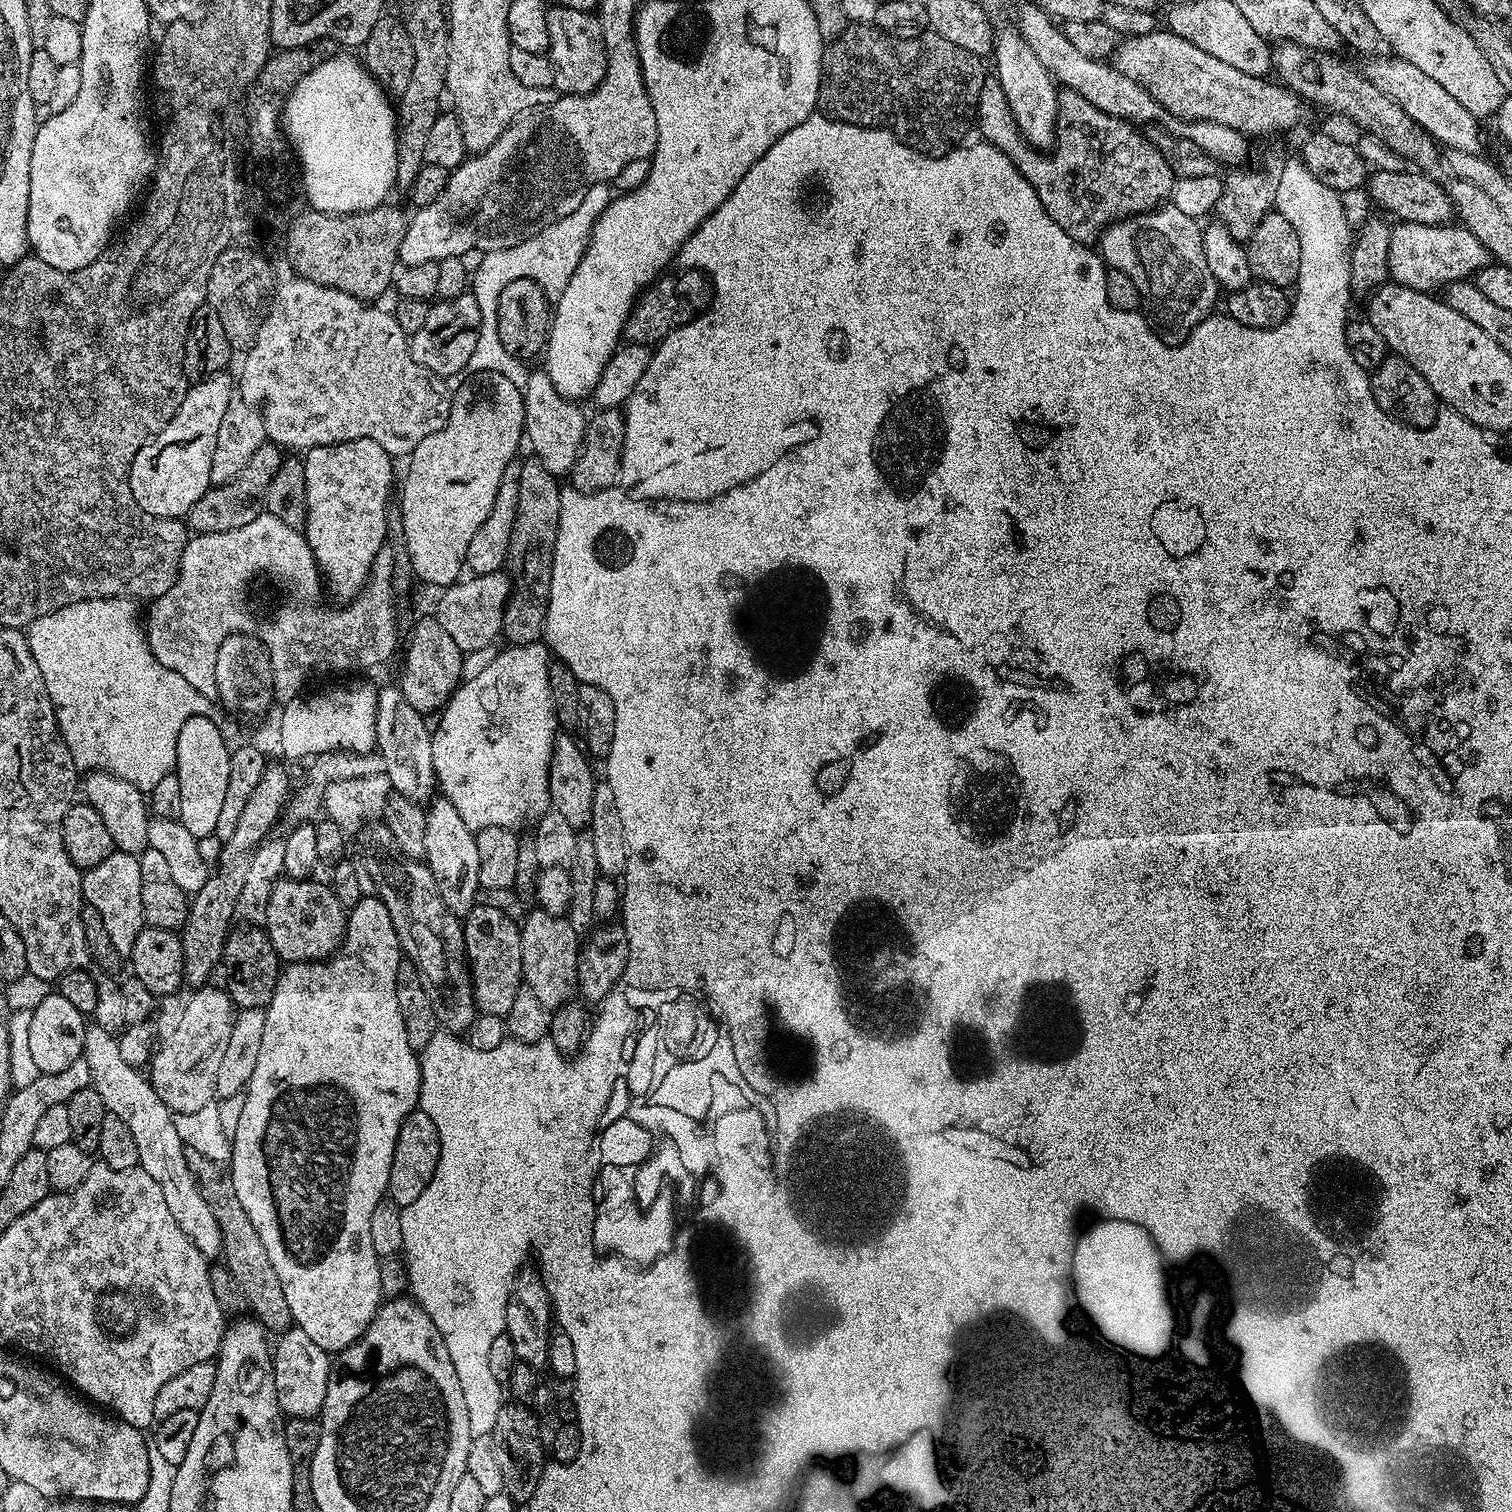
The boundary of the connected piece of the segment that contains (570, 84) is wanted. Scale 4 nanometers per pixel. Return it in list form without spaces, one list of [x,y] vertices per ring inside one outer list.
[[[552,6],[548,9],[546,27],[550,30],[546,55],[554,70],[552,87],[565,96],[581,96],[593,92],[602,82],[608,65],[599,15]]]

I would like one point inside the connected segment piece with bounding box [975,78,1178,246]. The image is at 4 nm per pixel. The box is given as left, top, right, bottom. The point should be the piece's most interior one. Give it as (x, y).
(1101, 169)

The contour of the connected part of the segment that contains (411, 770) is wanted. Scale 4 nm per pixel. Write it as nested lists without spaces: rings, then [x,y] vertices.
[[[392,684],[392,686],[384,688],[382,686],[377,693],[378,708],[375,714],[376,750],[380,753],[380,757],[383,758],[384,770],[387,777],[390,778],[392,789],[402,794],[403,797],[410,797],[416,803],[429,803],[438,788],[436,775],[434,774],[431,727],[429,724],[426,724],[425,720],[427,719],[425,715],[414,709],[414,706],[410,705],[410,702],[406,702],[405,695],[402,694],[397,685]]]

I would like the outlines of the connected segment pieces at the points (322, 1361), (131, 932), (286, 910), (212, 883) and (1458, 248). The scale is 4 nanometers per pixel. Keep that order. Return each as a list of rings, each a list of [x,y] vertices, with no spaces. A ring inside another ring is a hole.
[[[295,1326],[287,1332],[279,1333],[277,1342],[271,1349],[272,1377],[274,1390],[278,1394],[278,1406],[285,1417],[306,1416],[319,1417],[322,1402],[326,1400],[326,1390],[332,1370],[333,1361],[329,1353],[318,1346],[318,1342],[310,1342],[309,1336]]]
[[[113,850],[106,862],[98,862],[98,866],[87,869],[83,877],[85,905],[98,910],[110,933],[110,942],[114,942],[114,950],[118,950],[121,958],[131,957],[134,942],[138,942],[138,934],[146,927],[142,910],[142,870],[139,859],[131,852]]]
[[[281,878],[272,885],[262,924],[281,961],[326,960],[344,943],[344,929],[348,927],[346,908],[327,883],[316,882],[312,878]]]
[[[232,866],[209,875],[206,886],[191,897],[188,906],[188,917],[182,931],[179,933],[184,951],[184,984],[189,989],[203,988],[209,983],[212,971],[217,971],[224,954],[224,944],[234,924],[238,894],[242,894],[244,870],[240,866]],[[233,920],[233,921],[232,921]]]
[[[1459,223],[1405,224],[1392,228],[1388,275],[1395,283],[1405,284],[1416,292],[1435,293],[1459,280],[1475,277],[1480,269],[1490,263],[1488,248]],[[1437,288],[1437,290],[1435,289]]]

